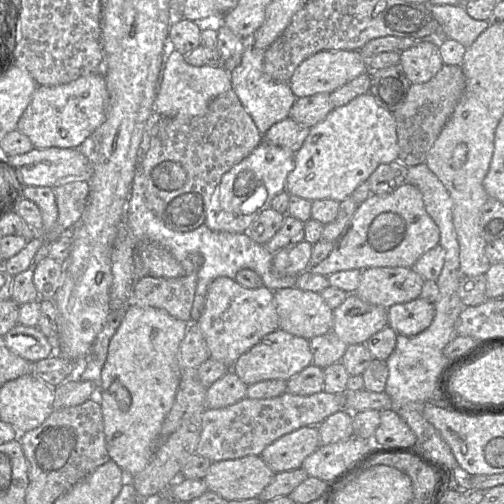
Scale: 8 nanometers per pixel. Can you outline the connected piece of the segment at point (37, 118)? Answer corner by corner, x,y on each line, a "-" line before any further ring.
101,70
67,84
38,85
17,123
17,130
26,135
35,148
77,148
104,123
108,100

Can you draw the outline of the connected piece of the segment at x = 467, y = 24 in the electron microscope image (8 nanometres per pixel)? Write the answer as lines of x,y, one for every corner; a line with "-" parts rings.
462,4
431,5
432,15
441,26
443,38
453,39
468,48
489,27
488,20
470,17

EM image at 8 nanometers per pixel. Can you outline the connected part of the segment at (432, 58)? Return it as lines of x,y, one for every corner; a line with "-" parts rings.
424,39
416,46
402,51
400,65
411,84
428,82
443,66
439,41

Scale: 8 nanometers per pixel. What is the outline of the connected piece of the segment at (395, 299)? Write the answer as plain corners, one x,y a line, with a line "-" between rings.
375,267
362,270
360,283
355,294
362,300
388,309
394,304
406,303
420,297
423,277
412,268

